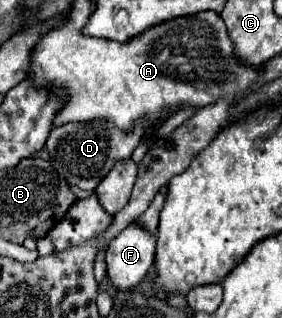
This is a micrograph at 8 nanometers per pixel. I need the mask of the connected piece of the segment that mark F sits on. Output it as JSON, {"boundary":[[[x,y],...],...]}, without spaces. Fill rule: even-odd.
{"boundary":[[[130,224],[126,230],[122,230],[120,236],[114,238],[106,248],[106,266],[112,286],[116,290],[136,288],[144,280],[150,266],[154,264],[154,252],[156,252],[156,234],[146,232],[146,228],[142,228],[140,224]]]}

